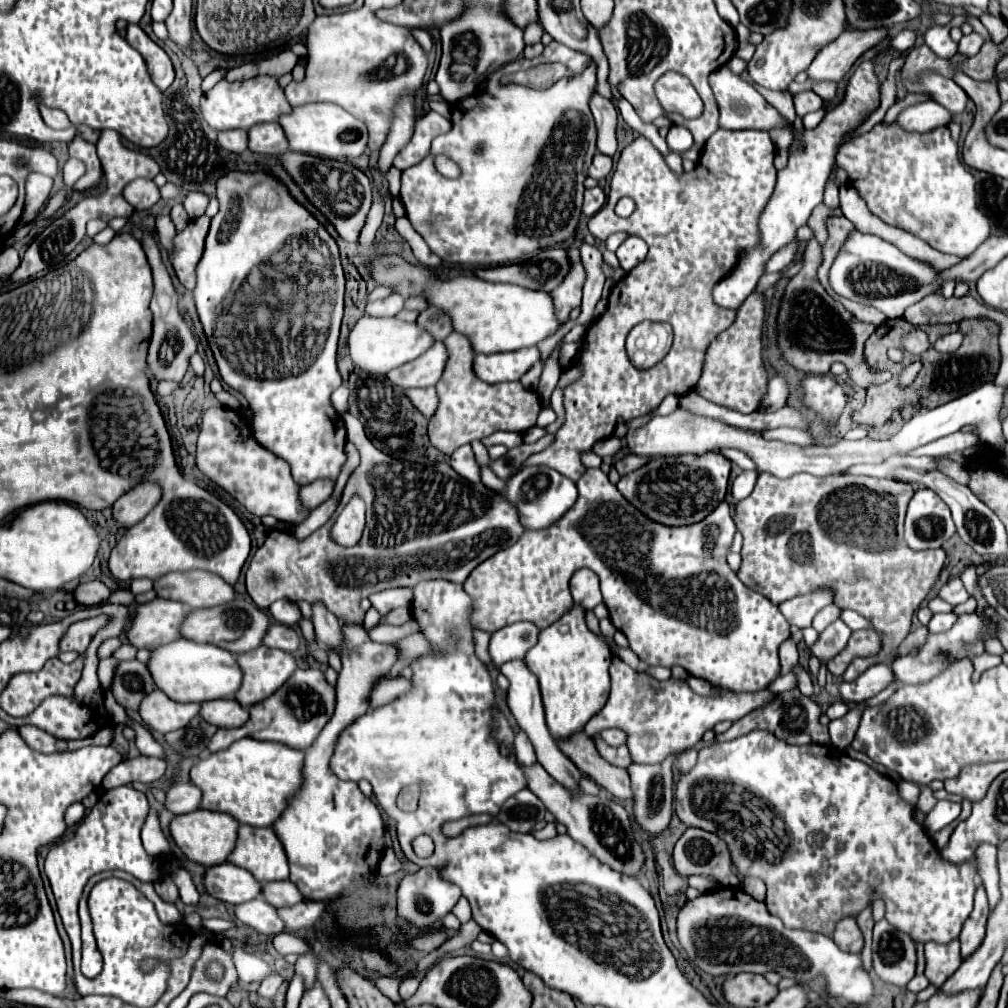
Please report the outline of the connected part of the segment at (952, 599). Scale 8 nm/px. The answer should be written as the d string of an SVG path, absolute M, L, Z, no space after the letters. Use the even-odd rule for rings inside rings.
M951 577L947 581L947 585L941 587L939 597L945 599L947 603L951 603L951 605L959 605L959 603L965 603L969 599L969 593L965 591L965 587L963 587L963 583L961 583L959 577Z

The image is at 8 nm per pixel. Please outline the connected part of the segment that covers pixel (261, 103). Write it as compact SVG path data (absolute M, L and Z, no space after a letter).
M257 75L257 77L251 77L241 83L219 81L211 91L205 93L205 97L201 101L201 113L207 121L207 125L215 131L227 131L227 129L245 129L247 131L257 123L279 121L279 117L289 111L291 111L291 105L287 103L277 79L271 75Z

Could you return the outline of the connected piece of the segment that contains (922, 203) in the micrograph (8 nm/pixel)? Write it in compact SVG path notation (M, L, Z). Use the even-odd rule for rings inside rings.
M879 123L869 133L843 145L839 151L839 165L847 169L853 187L865 199L873 215L893 227L901 227L921 237L941 253L969 257L991 235L989 219L977 207L975 177L971 175L969 167L963 165L959 157L959 143L951 137L951 131L947 127L937 127L929 133L919 135L905 133L895 123L889 127Z

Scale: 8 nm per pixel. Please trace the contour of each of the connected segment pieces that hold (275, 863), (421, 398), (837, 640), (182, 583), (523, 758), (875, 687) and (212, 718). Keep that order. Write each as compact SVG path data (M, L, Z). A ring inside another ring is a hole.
M239 827L239 839L229 861L251 871L261 883L289 879L285 849L271 827Z
M435 387L407 389L405 395L411 399L411 403L413 403L425 417L433 417L433 413L437 411L437 389L435 389Z
M837 619L835 623L831 623L825 631L819 633L819 639L815 641L815 645L811 645L811 653L821 659L821 661L831 661L839 651L843 651L843 647L847 645L851 637L851 629Z
M209 571L167 573L155 581L155 591L157 597L181 601L189 609L217 607L235 599L233 587Z
M519 731L515 735L515 755L517 755L517 761L521 765L533 765L533 763L537 763L535 749L533 749L531 741L527 739L527 735L523 731Z
M877 663L861 673L855 681L841 681L839 695L845 703L863 703L883 691L893 681L893 671L887 663Z
M215 699L201 703L201 717L219 729L237 729L249 721L249 709L237 699Z

